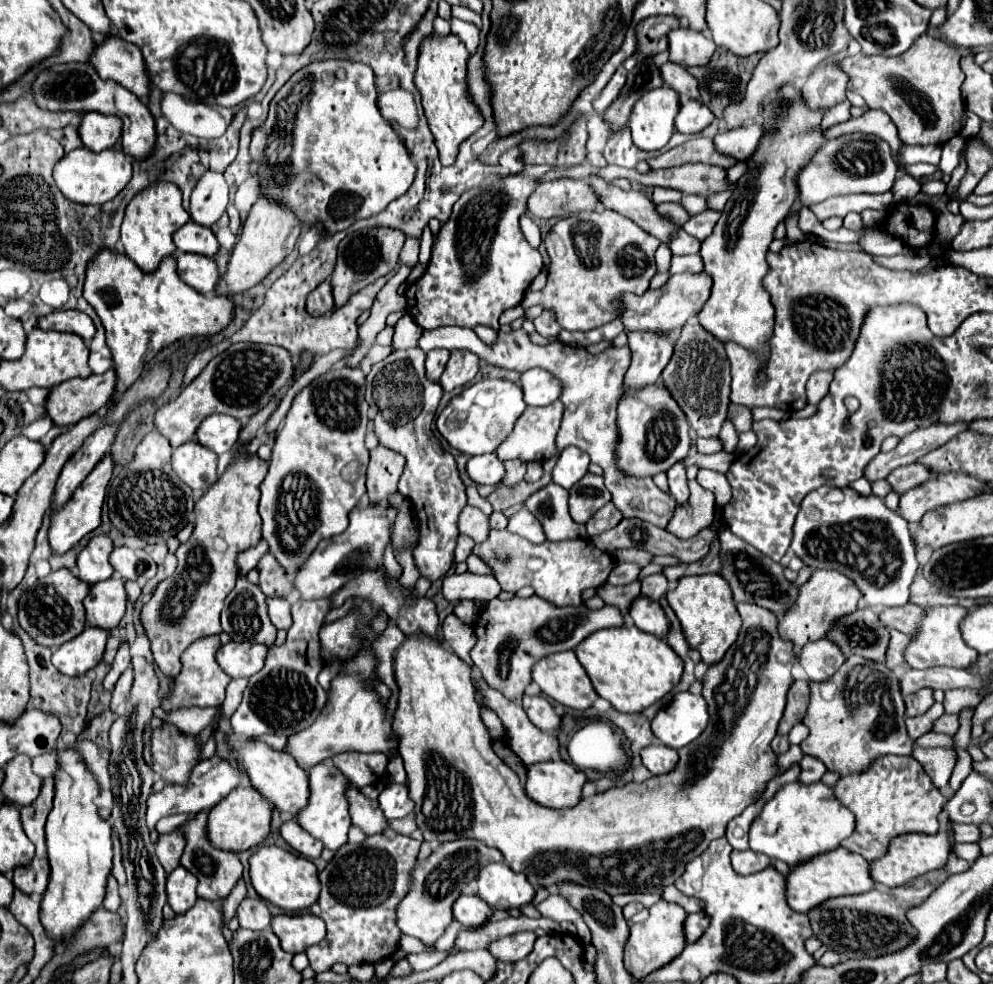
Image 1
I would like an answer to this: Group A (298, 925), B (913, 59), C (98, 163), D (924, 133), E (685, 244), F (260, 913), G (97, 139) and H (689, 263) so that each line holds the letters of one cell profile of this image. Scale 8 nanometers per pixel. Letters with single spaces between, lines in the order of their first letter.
A
B D
C
E
F
G
H

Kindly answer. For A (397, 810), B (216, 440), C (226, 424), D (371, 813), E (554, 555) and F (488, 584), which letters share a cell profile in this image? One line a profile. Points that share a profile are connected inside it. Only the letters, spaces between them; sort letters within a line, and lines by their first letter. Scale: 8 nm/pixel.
A
B C
D
E
F

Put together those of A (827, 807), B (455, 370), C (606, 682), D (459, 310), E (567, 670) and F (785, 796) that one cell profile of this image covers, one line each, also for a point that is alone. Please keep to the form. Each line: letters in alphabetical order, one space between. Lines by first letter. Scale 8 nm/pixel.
A F
B
C
D
E

